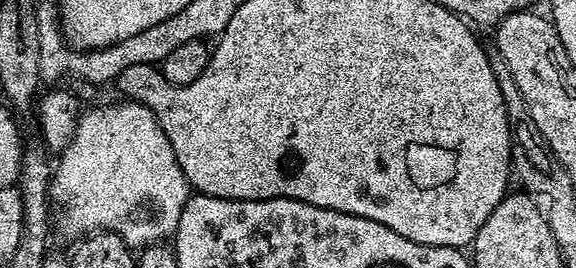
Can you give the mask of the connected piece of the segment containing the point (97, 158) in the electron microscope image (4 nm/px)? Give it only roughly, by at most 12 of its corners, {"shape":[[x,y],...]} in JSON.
{"shape":[[150,108],[79,112],[50,199],[66,234],[143,249],[190,188]]}

